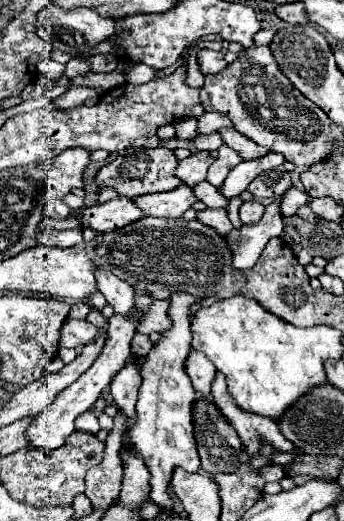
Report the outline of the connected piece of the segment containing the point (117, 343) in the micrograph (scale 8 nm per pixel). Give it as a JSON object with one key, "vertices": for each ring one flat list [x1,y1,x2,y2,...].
{"vertices":[[116,314,108,320,106,342,104,342,104,348,102,348,100,356,96,358,96,362,72,386,68,386,64,392,60,392,60,396,46,410,42,410,40,416,28,428,30,448,56,450,66,442,66,438,76,430,74,428,76,416,86,412,88,408,92,408,92,404,98,400,100,392,112,382,112,378,120,372,120,368,126,366,128,350,130,350,130,342,132,342,134,332,136,332,136,320,124,320,124,316,116,316]]}

